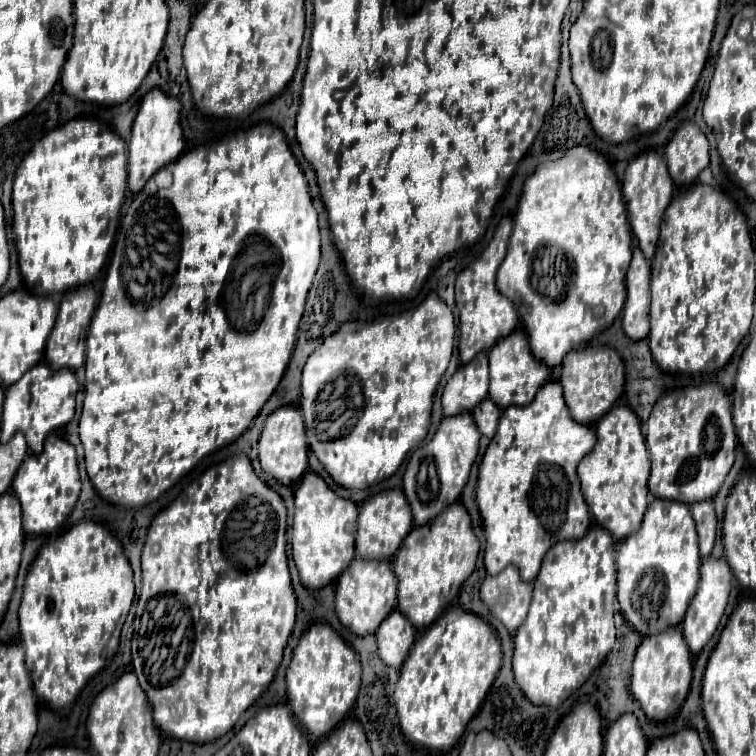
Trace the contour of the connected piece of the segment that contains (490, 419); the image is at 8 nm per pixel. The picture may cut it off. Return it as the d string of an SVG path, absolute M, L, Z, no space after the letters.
M488 398L484 402L480 402L474 410L472 410L474 422L478 424L478 430L482 432L482 436L492 438L496 428L498 428L498 420L500 420L500 408Z

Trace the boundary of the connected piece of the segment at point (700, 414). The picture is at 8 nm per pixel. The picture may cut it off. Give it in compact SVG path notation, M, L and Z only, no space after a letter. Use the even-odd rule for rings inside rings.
M706 384L696 388L684 388L680 392L674 390L662 396L654 404L648 418L646 444L650 452L650 492L656 498L678 500L684 504L694 504L694 500L712 500L734 464L734 450L738 446L730 416L730 398L726 390L720 384Z

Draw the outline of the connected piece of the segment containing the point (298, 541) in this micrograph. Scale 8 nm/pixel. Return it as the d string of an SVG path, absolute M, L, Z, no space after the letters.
M308 472L298 484L296 492L296 508L292 522L292 554L296 568L300 572L300 580L308 590L320 590L326 584L332 584L344 570L350 560L354 560L354 538L356 538L356 520L358 506L350 500L338 498L328 484Z

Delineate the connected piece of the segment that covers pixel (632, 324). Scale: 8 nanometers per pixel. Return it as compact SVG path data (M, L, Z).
M634 248L626 276L628 298L622 310L622 328L630 340L644 340L650 332L650 260Z

